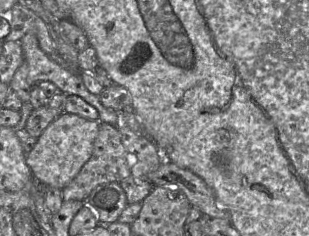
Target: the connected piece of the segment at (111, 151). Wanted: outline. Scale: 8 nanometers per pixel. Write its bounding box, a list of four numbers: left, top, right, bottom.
[61,123,131,201]

